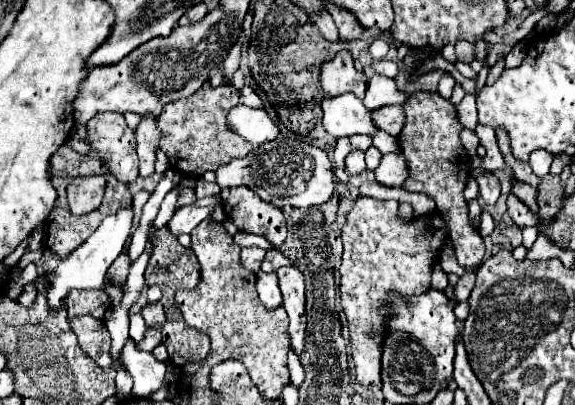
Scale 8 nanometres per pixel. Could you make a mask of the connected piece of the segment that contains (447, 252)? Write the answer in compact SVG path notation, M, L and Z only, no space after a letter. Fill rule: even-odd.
M446 244L440 252L439 263L445 273L453 273L461 277L464 274L464 269L458 264L454 248L451 244Z

